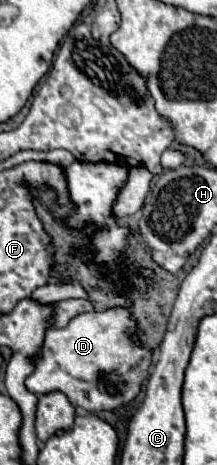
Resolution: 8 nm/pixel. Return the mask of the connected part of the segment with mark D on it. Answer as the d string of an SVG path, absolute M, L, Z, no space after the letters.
M117 306L101 312L83 312L69 320L65 328L49 328L41 358L25 384L37 396L59 390L67 394L73 406L81 406L87 412L115 410L139 396L151 364L153 350L141 342L131 308Z

